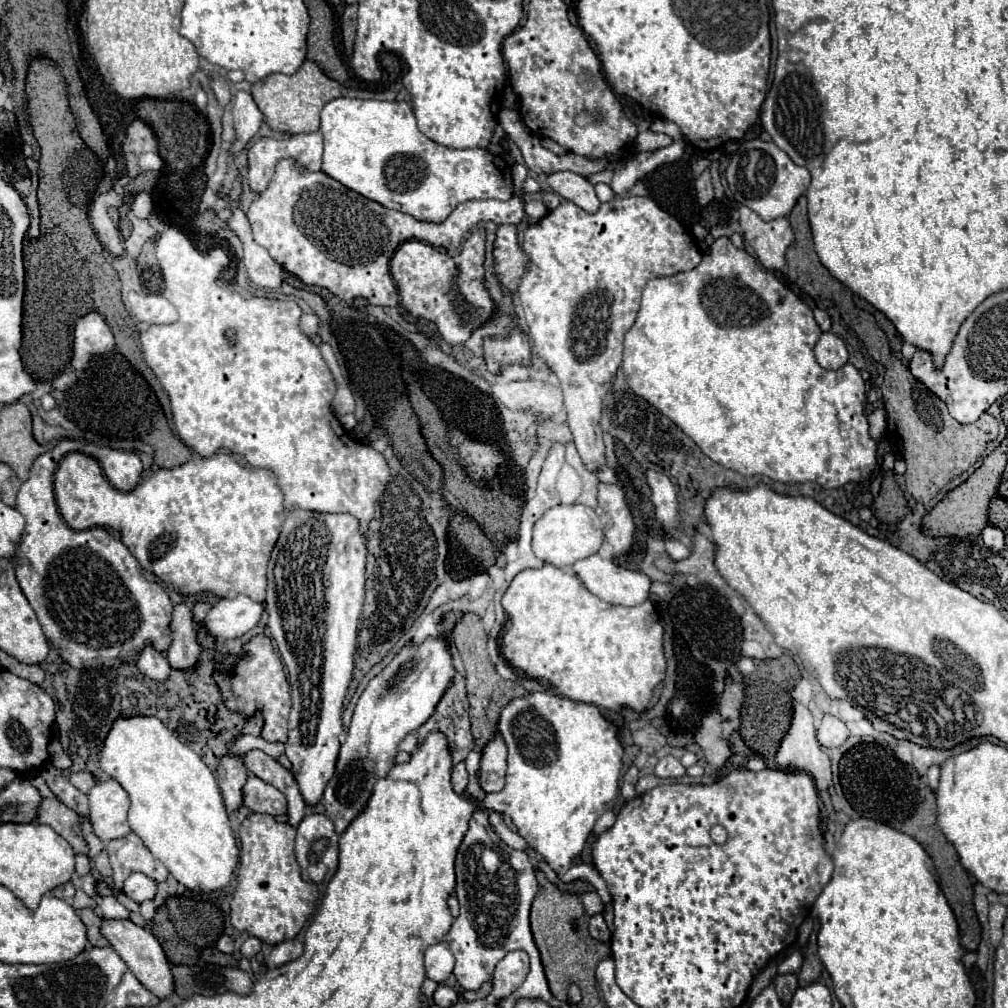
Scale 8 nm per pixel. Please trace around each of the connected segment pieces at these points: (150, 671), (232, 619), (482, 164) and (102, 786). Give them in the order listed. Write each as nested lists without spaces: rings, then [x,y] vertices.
[[[152,645],[144,647],[136,659],[136,667],[140,669],[142,675],[156,679],[156,681],[166,681],[170,673],[170,665],[166,661],[166,655],[156,651]]]
[[[238,595],[236,599],[220,599],[206,613],[204,625],[218,639],[242,637],[260,621],[262,611],[264,605],[250,601],[246,595]]]
[[[334,99],[328,101],[322,109],[320,133],[324,137],[324,161],[322,171],[348,189],[378,201],[388,209],[396,209],[412,215],[418,221],[442,223],[458,207],[458,203],[470,199],[498,199],[508,201],[514,195],[510,167],[500,155],[490,153],[488,149],[448,149],[426,135],[416,127],[414,111],[406,101],[362,101],[362,99]]]
[[[114,779],[98,783],[88,793],[90,799],[90,823],[94,835],[100,837],[102,843],[124,837],[133,832],[128,827],[126,813],[130,807],[128,793]]]

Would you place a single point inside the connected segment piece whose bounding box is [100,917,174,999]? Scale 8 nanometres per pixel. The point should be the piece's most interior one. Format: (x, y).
(138, 948)

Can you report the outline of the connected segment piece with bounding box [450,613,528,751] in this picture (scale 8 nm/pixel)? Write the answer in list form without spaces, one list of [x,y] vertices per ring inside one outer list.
[[[468,613],[464,615],[462,623],[458,623],[454,627],[454,631],[450,633],[450,641],[456,645],[460,659],[464,663],[464,671],[466,671],[466,693],[468,693],[468,703],[470,703],[470,723],[472,723],[472,735],[476,745],[480,747],[480,751],[484,751],[484,747],[494,739],[494,731],[498,725],[498,713],[502,711],[502,705],[506,705],[506,701],[514,699],[514,697],[522,697],[528,695],[528,691],[524,687],[520,687],[516,681],[506,681],[502,679],[494,665],[488,659],[486,653],[486,641],[488,635],[482,629],[482,621]]]

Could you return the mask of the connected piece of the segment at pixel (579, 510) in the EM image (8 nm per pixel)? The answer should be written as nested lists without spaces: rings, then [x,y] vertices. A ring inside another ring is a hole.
[[[556,505],[548,509],[542,519],[534,525],[532,549],[538,559],[550,563],[554,567],[570,567],[576,561],[598,553],[604,543],[604,531],[600,525],[600,517],[592,507],[586,505]]]

